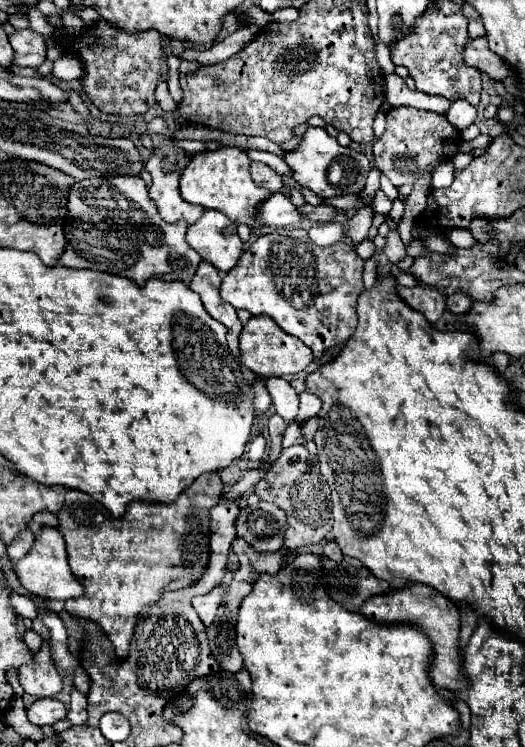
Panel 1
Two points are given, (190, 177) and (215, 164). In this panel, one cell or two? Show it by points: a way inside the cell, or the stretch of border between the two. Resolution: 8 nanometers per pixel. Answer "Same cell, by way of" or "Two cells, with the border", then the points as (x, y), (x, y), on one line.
Same cell, by way of (204, 168)

